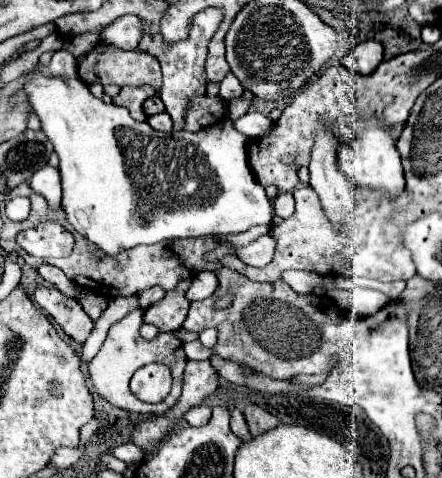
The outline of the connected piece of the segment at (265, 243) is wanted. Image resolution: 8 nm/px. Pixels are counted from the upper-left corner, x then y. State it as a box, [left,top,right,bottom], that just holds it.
[237,233,275,267]

